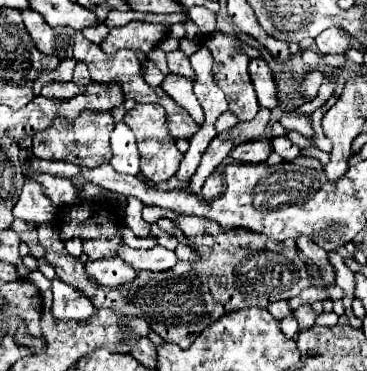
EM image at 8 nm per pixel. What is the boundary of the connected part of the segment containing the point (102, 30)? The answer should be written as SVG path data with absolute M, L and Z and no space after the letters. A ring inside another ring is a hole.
M105 23L98 25L98 27L85 27L82 29L84 37L93 43L100 43L100 39L104 35L108 35L108 27Z

